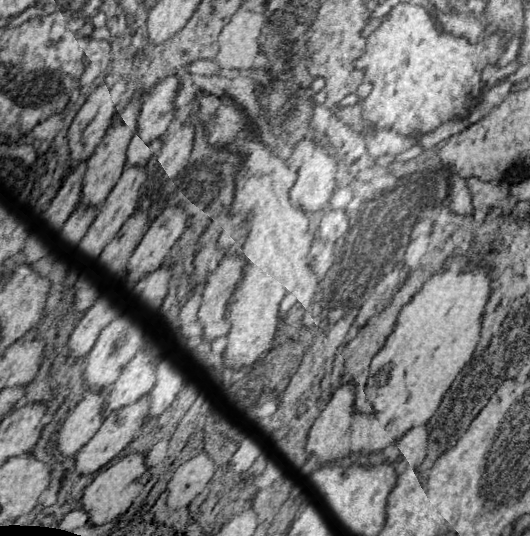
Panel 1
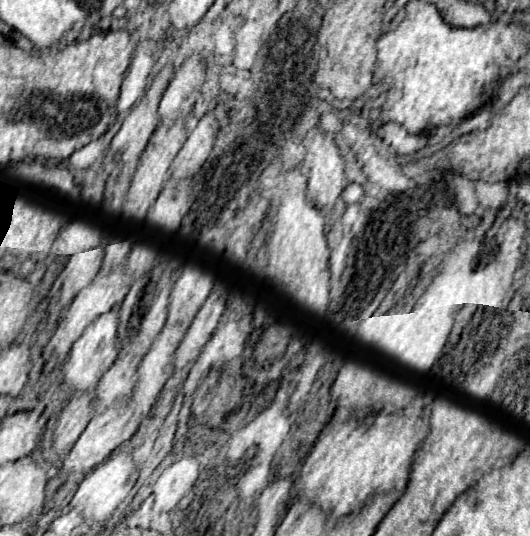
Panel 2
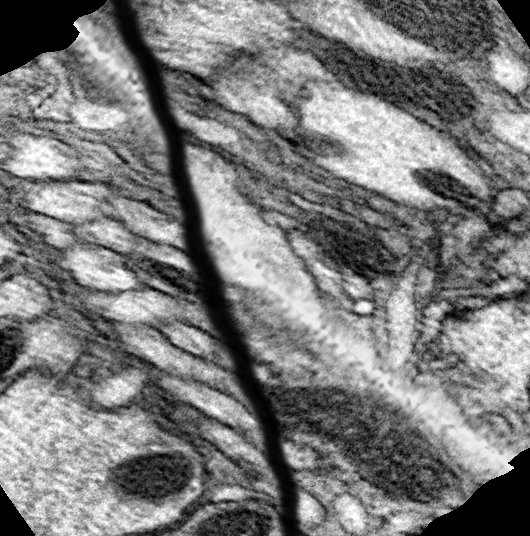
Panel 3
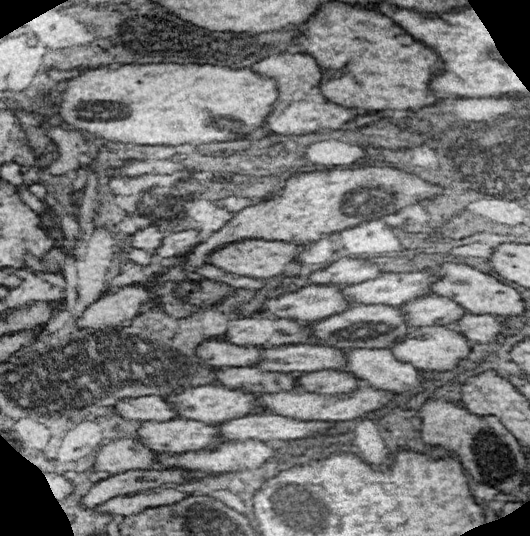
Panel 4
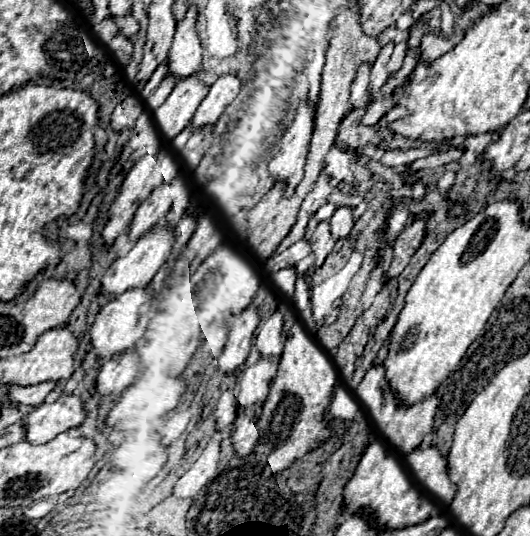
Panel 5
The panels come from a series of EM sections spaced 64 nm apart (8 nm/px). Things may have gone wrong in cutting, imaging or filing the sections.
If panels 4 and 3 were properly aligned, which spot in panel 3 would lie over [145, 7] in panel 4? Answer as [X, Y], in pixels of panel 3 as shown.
[464, 75]

